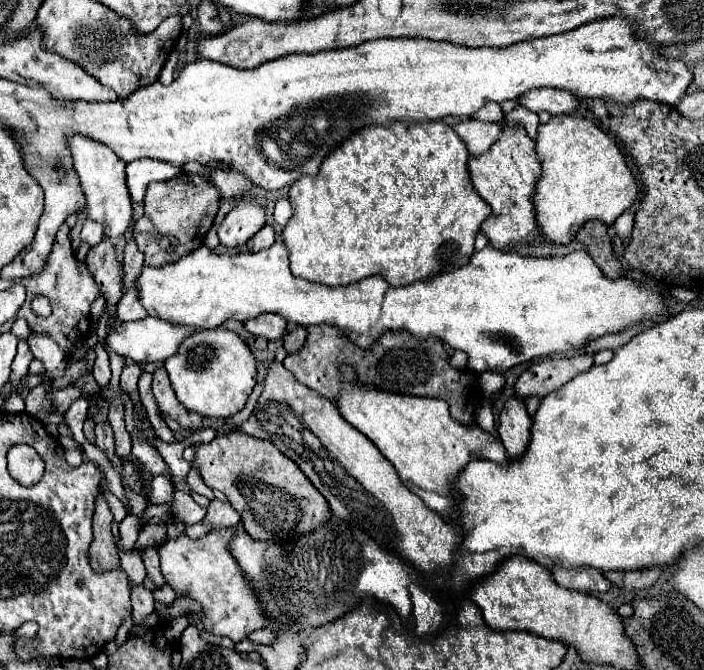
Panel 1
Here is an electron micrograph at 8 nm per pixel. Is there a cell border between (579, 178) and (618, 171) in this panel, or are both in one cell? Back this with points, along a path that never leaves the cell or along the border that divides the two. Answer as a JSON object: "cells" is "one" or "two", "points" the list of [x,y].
{"cells":"one","points":[[607,172],[617,176]]}

